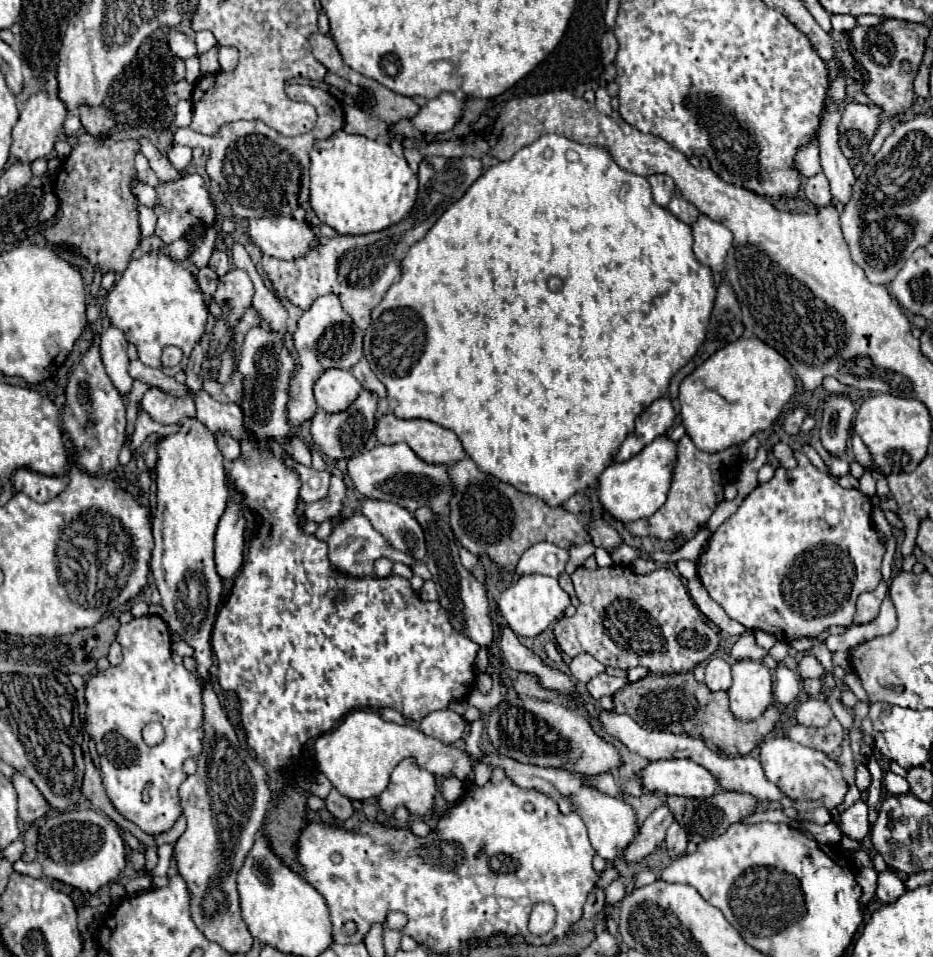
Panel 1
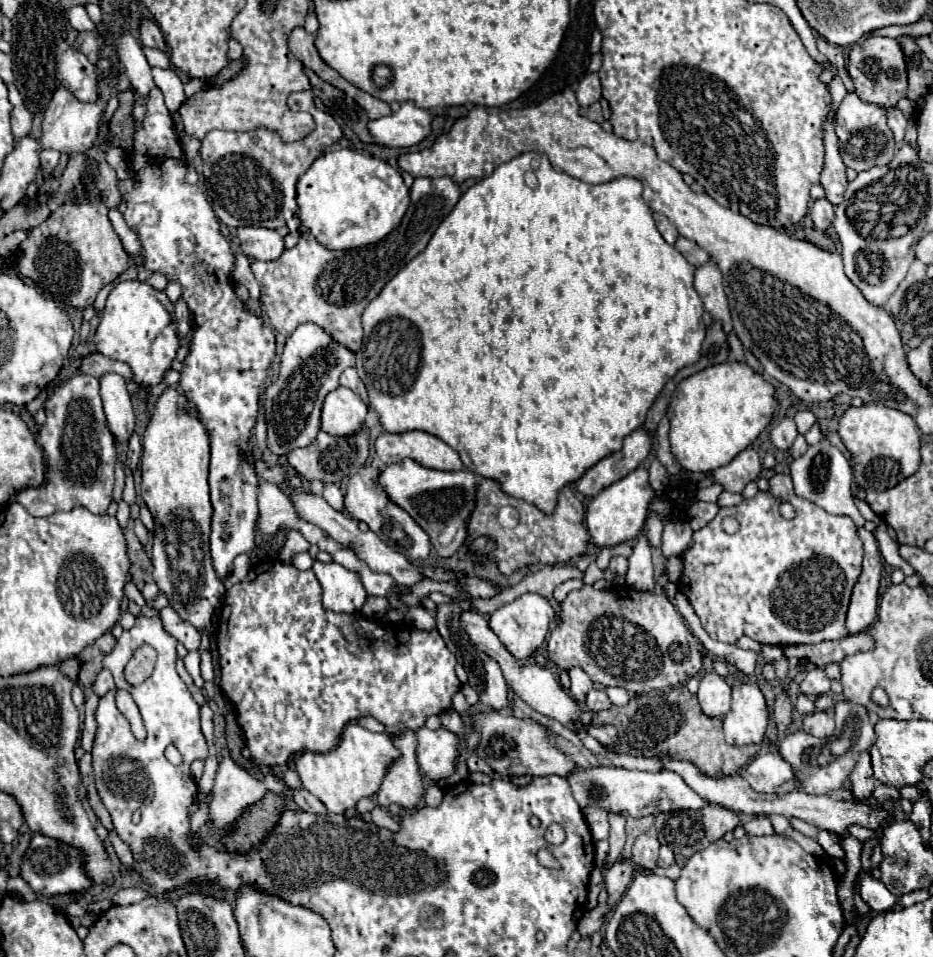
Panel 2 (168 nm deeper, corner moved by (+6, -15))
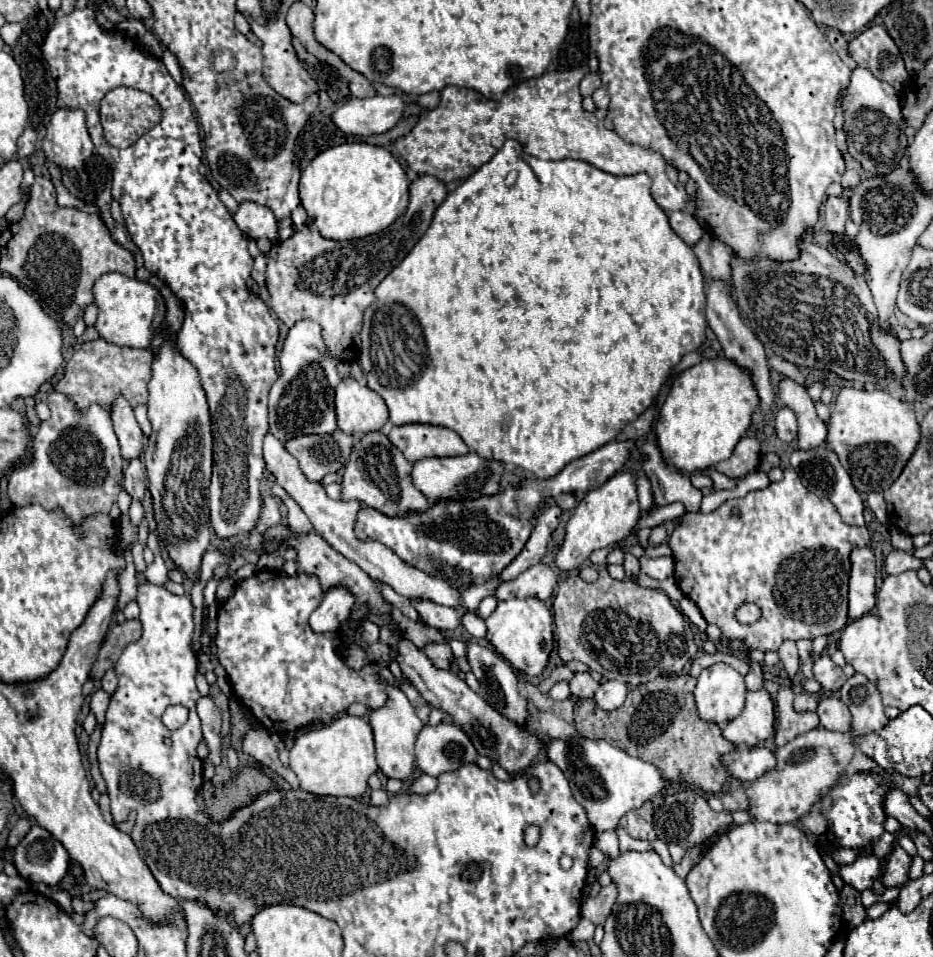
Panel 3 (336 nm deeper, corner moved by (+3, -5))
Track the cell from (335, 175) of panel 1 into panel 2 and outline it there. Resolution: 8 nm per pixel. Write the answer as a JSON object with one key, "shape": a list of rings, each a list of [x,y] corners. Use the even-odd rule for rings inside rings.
{"shape":[[[348,147],[324,153],[318,157],[308,171],[298,179],[298,207],[300,221],[310,233],[328,249],[356,249],[384,239],[392,229],[396,229],[410,205],[408,187],[404,185],[400,173],[392,169],[386,161],[376,159],[366,153],[352,151]]]}

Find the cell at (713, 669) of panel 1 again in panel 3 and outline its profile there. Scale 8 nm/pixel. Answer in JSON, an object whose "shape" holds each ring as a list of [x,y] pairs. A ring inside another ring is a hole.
{"shape":[[[715,663],[697,677],[693,697],[703,721],[725,723],[743,711],[745,693],[745,677],[727,663]]]}

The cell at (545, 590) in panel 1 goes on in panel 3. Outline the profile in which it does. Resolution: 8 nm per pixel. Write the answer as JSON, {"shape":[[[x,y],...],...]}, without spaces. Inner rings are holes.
{"shape":[[[531,597],[531,599],[511,599],[499,601],[497,609],[485,619],[487,635],[485,639],[493,645],[493,649],[513,667],[527,675],[541,675],[549,663],[549,655],[555,647],[553,639],[553,615],[551,609]]]}

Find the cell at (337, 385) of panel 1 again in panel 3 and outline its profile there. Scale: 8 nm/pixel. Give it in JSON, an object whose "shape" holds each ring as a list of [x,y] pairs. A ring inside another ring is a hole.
{"shape":[[[343,379],[335,391],[337,423],[347,435],[365,435],[381,429],[389,419],[385,401],[371,391],[365,383],[355,379]]]}

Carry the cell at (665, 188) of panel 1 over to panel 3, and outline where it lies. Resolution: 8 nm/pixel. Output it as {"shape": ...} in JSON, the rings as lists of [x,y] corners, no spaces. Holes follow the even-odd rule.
{"shape":[[[673,211],[667,215],[669,217],[669,223],[671,223],[671,229],[689,245],[693,247],[701,237],[703,237],[703,231],[699,221],[695,217],[691,217],[689,213],[683,213],[683,211]]]}

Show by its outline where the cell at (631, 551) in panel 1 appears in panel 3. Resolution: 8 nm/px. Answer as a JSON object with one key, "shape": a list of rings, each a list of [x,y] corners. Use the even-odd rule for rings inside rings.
{"shape":[[[651,441],[641,443],[639,453],[643,453],[641,469],[645,471],[645,475],[653,485],[657,505],[669,505],[681,501],[687,511],[699,511],[703,495],[697,487],[691,485],[689,475],[679,473],[673,467],[667,467],[657,445]]]}

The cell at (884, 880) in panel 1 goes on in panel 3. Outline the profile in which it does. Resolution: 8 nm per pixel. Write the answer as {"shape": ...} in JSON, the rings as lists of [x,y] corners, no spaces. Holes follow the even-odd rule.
{"shape":[[[875,855],[857,857],[855,863],[841,867],[841,879],[861,893],[873,887],[875,877],[879,875],[879,867],[881,867],[881,861]]]}

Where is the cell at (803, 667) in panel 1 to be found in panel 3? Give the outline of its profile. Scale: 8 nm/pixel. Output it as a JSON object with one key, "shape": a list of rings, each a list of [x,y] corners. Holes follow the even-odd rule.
{"shape":[[[823,653],[815,659],[813,673],[815,673],[815,679],[821,683],[821,687],[827,691],[837,691],[847,681],[843,669],[837,667],[827,653]]]}

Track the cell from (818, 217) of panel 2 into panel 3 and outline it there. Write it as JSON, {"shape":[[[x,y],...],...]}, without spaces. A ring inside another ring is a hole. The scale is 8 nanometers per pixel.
{"shape":[[[829,197],[825,201],[825,229],[829,233],[843,233],[849,221],[849,203],[841,197]]]}

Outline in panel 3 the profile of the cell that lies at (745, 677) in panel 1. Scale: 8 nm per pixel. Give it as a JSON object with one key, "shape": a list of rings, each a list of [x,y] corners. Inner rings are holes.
{"shape":[[[765,689],[749,691],[745,709],[739,717],[723,727],[723,737],[733,745],[761,745],[775,733],[773,701]]]}

